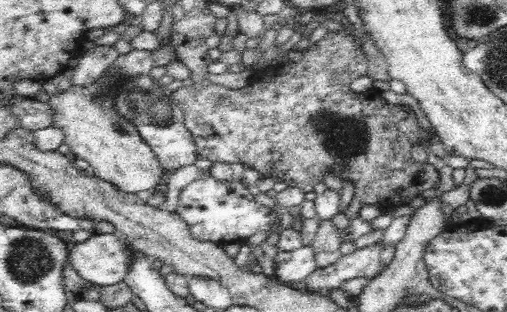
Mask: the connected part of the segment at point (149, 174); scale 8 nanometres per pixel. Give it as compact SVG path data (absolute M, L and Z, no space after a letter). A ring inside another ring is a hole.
M132 49L128 54L120 55L109 69L92 84L82 88L78 85L71 85L63 93L50 96L47 102L53 112L52 127L58 128L62 132L64 143L70 147L75 156L83 158L91 164L92 174L96 175L96 178L105 180L106 183L110 183L112 186L118 186L116 190L120 190L124 194L136 194L140 190L154 188L160 182L163 168L154 151L142 139L135 124L122 117L120 113L116 113L113 91L110 90L111 83L108 78L128 79L141 75L149 76L151 70L155 68L153 54L153 51Z

